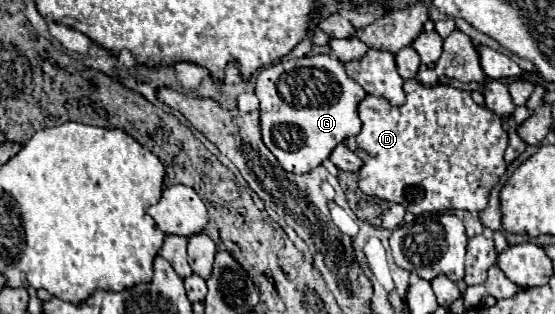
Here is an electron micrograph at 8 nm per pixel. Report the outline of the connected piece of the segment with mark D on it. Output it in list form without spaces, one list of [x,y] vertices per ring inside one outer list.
[[[416,79],[404,83],[406,103],[400,107],[390,105],[382,97],[368,95],[360,103],[362,131],[356,137],[344,141],[362,161],[360,189],[366,195],[376,195],[384,201],[400,203],[410,213],[446,213],[454,209],[482,211],[488,205],[488,193],[506,171],[504,149],[508,147],[508,133],[502,129],[502,119],[488,107],[478,105],[468,91],[454,89],[448,85],[422,87]]]

